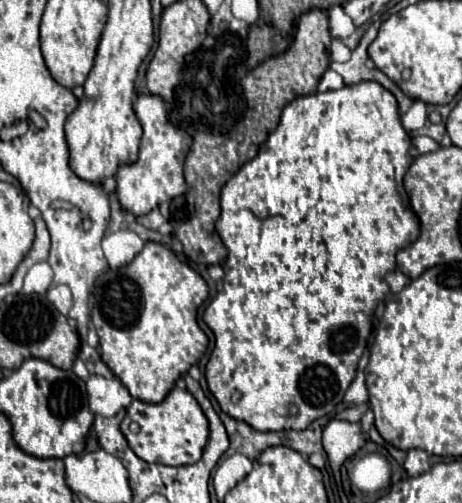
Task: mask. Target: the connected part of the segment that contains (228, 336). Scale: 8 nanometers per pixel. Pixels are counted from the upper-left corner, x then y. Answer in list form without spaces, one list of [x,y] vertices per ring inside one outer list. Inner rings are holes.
[[[361,81],[357,85],[349,85],[337,91],[313,93],[293,99],[283,109],[279,127],[269,135],[267,143],[257,153],[257,157],[247,161],[225,183],[221,191],[221,217],[215,223],[215,229],[223,245],[227,247],[227,261],[223,267],[225,277],[223,277],[223,289],[203,313],[203,321],[215,333],[215,349],[207,363],[207,385],[227,415],[231,415],[237,421],[245,421],[257,431],[307,429],[311,421],[331,413],[337,407],[337,403],[343,401],[347,387],[355,379],[359,357],[365,351],[371,333],[373,311],[377,303],[389,293],[385,275],[395,271],[395,253],[411,245],[419,237],[419,219],[411,209],[409,195],[405,193],[403,187],[403,177],[413,161],[409,149],[411,149],[411,137],[401,125],[399,105],[395,95],[375,81]],[[235,391],[241,393],[241,399],[237,403],[231,401]]]

